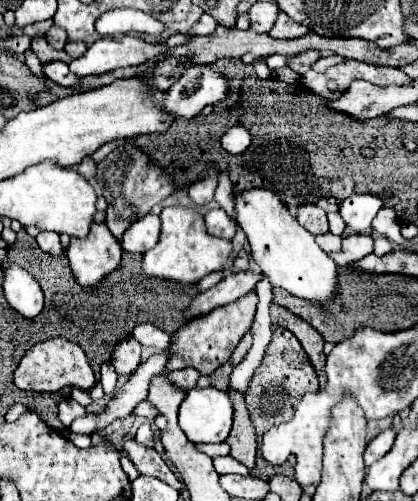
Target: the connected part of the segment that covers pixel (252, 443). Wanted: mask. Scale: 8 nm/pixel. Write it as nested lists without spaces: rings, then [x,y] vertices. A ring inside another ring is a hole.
[[[228,389],[228,393],[234,403],[234,427],[226,443],[230,445],[230,455],[242,465],[246,465],[248,469],[252,469],[256,463],[256,433],[252,427],[244,397],[234,389]]]

